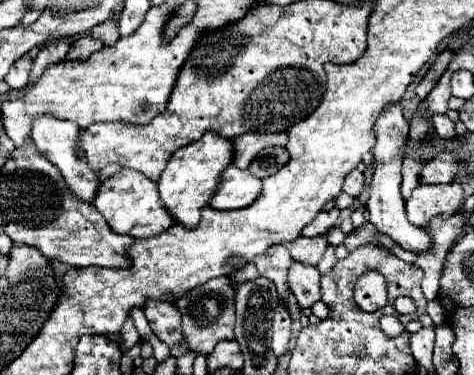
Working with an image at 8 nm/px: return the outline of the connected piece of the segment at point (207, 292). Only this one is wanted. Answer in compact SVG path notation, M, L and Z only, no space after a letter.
M229 277L209 279L201 287L195 287L189 295L181 297L175 303L183 313L183 335L191 351L209 355L221 339L233 339L235 329L235 289L231 287Z

